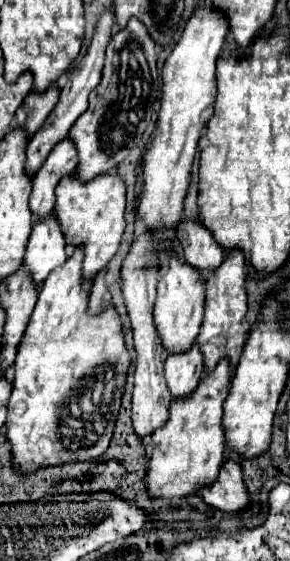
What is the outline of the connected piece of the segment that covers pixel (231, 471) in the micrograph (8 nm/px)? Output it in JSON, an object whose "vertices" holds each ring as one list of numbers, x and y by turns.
{"vertices":[[224,460,220,466,218,478,210,486,202,486,198,494,204,498,206,504,222,510,222,512,236,512,248,506,246,486,242,482,242,470,238,460]]}

